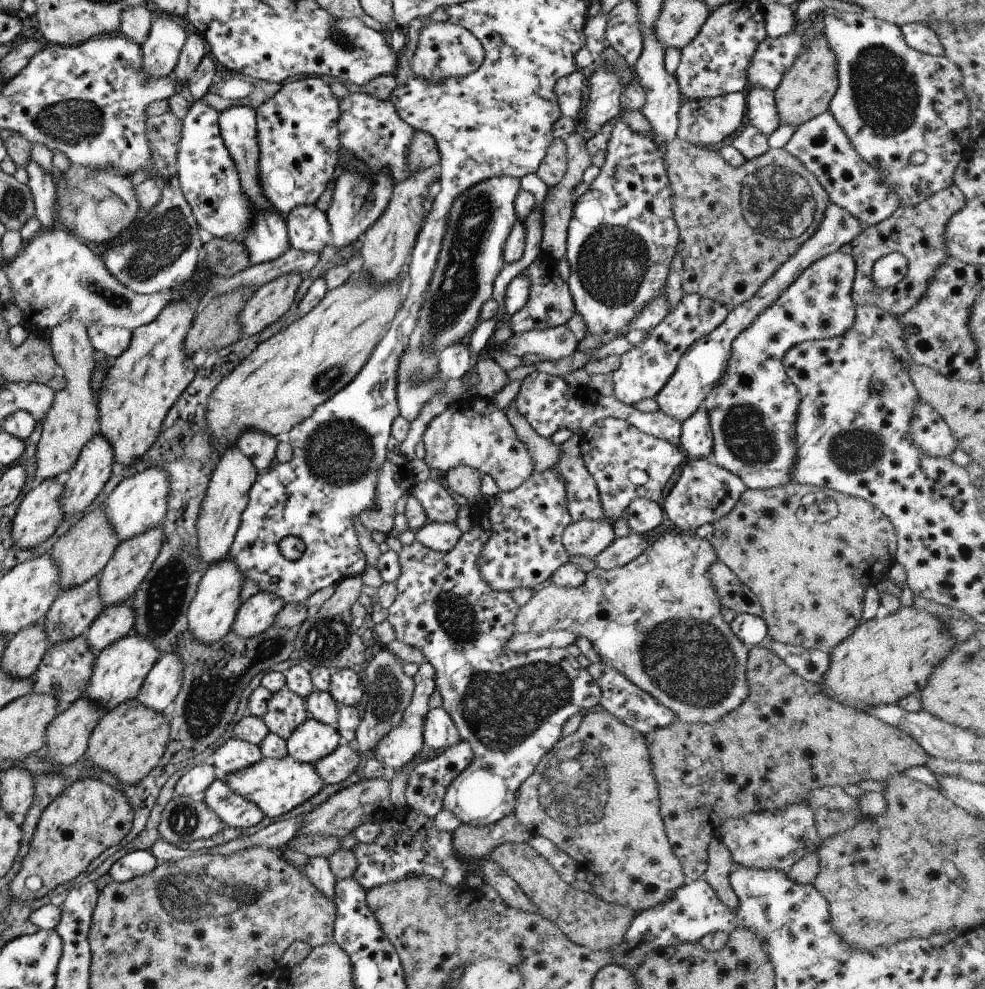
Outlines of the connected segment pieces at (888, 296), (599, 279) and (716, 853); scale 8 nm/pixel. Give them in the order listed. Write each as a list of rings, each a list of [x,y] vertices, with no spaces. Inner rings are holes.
[[[951,185],[939,192],[927,196],[915,206],[897,207],[891,216],[863,230],[852,238],[850,254],[855,263],[855,274],[851,288],[851,300],[857,306],[871,304],[881,310],[886,310],[891,316],[899,316],[905,310],[915,306],[915,302],[925,294],[929,278],[933,278],[939,262],[947,258],[946,242],[943,242],[943,230],[951,214],[963,208],[964,198],[961,191]],[[888,253],[901,253],[907,260],[907,270],[903,278],[887,288],[878,288],[872,282],[873,263]]]
[[[618,118],[614,120],[612,122],[612,130],[609,132],[609,138],[607,138],[604,162],[599,168],[599,174],[588,184],[587,190],[576,198],[566,230],[566,250],[564,257],[569,266],[569,276],[565,284],[567,284],[569,296],[571,296],[571,300],[573,300],[575,313],[580,314],[580,317],[583,318],[585,336],[595,338],[595,340],[601,342],[601,344],[610,342],[617,336],[625,336],[626,332],[630,330],[629,322],[643,310],[643,306],[645,306],[647,302],[651,302],[653,298],[657,298],[664,289],[666,276],[670,271],[669,262],[671,262],[675,254],[679,253],[677,251],[678,242],[679,232],[672,214],[671,186],[665,172],[664,162],[659,148],[655,146],[655,142],[653,142],[651,138],[632,132],[622,119]]]
[[[717,835],[711,836],[711,840],[707,844],[707,858],[706,869],[701,877],[713,888],[715,896],[727,908],[735,908],[737,906],[737,897],[731,890],[728,881],[733,862],[729,850]]]

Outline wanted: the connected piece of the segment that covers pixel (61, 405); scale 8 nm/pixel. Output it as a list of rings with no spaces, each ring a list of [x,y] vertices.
[[[70,320],[61,322],[45,334],[49,350],[57,370],[64,380],[63,390],[54,392],[51,408],[45,412],[41,421],[41,432],[35,447],[35,476],[39,480],[55,478],[61,472],[68,470],[75,464],[79,452],[91,436],[98,433],[98,410],[93,403],[93,396],[89,388],[89,376],[95,368],[94,348],[89,342],[86,326],[80,322]]]

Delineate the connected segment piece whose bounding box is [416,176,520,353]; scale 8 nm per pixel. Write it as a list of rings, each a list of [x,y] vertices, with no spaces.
[[[491,177],[459,194],[451,208],[441,248],[436,260],[425,300],[418,310],[416,326],[421,330],[419,345],[423,350],[440,350],[466,341],[478,322],[481,305],[491,299],[492,284],[503,268],[503,246],[513,223],[518,220],[514,198],[519,179]]]

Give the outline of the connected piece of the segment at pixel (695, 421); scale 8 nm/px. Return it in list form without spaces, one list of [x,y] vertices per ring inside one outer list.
[[[697,408],[687,420],[680,423],[679,447],[691,458],[705,458],[711,454],[712,434],[707,412]]]

